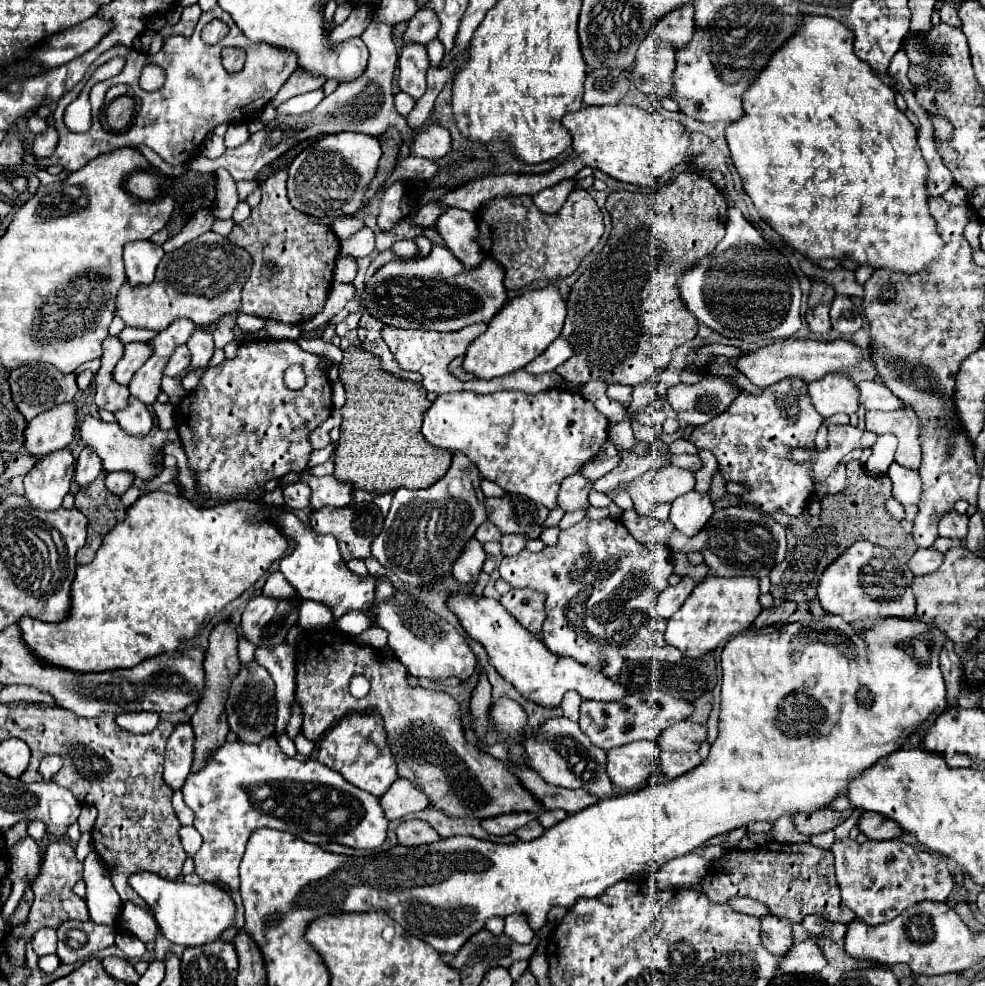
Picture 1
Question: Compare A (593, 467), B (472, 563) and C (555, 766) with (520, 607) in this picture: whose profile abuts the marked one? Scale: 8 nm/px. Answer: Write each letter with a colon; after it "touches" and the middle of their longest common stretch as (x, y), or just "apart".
A: apart
B: apart
C: apart

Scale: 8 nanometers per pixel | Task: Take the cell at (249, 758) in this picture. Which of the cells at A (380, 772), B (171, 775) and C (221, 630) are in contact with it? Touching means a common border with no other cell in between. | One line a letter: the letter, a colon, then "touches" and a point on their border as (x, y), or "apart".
A: touches (347, 780)
B: touches (185, 780)
C: touches (206, 756)

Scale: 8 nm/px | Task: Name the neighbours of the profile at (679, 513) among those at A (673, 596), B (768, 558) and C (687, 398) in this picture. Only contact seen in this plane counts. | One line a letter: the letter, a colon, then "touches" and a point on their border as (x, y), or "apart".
A: apart
B: touches (704, 526)
C: apart

